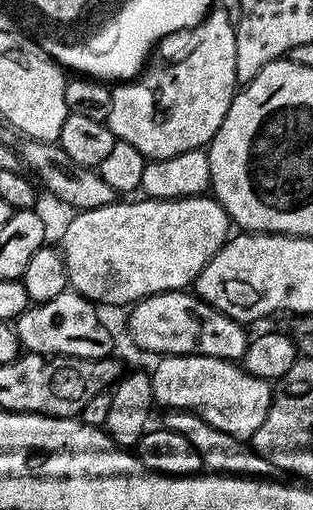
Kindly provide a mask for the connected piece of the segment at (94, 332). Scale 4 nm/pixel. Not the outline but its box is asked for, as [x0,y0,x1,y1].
[16,288,115,358]

